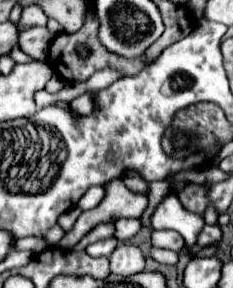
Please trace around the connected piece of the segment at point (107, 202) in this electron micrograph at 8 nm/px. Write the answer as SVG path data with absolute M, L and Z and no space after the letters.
M115 178L105 184L105 198L93 210L81 212L75 226L61 238L57 244L63 250L71 250L89 230L93 230L101 222L109 222L113 218L139 218L147 208L147 198L135 194L125 188L121 178Z

